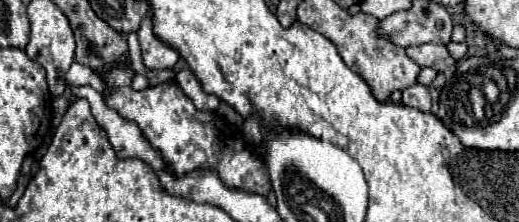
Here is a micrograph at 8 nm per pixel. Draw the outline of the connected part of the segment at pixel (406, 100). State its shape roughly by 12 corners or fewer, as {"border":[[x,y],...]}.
{"border":[[425,85],[403,89],[403,105],[431,113],[431,97]]}

